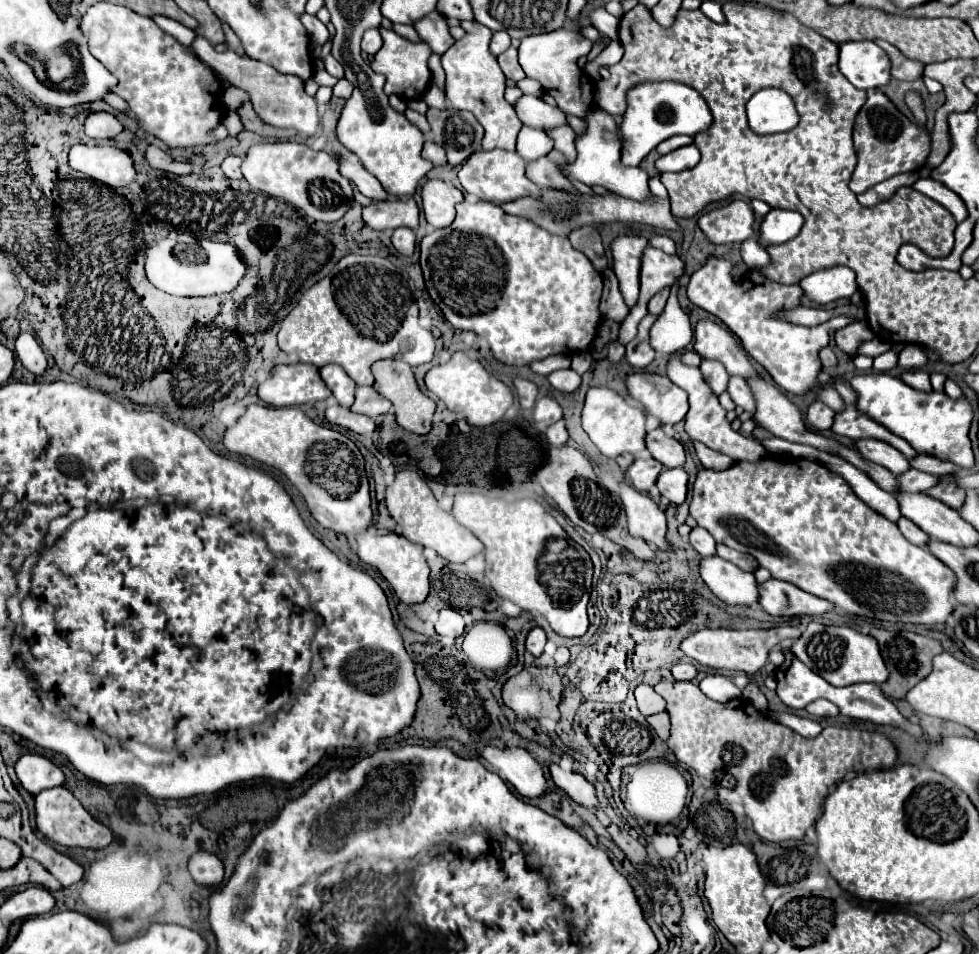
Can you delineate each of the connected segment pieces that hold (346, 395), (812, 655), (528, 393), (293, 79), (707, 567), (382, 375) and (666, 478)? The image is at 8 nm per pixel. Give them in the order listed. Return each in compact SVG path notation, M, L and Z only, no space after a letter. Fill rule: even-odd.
M324 365L320 369L322 381L328 385L332 395L342 407L350 407L356 393L356 383L346 375L346 371L338 365Z
M812 621L802 637L792 645L792 651L806 667L834 687L846 687L854 683L882 685L888 679L888 669L880 655L878 641L870 635L854 631L852 627L826 627Z
M514 379L514 387L518 391L518 399L522 409L532 409L538 399L538 387L526 379Z
M196 37L194 41L194 51L196 55L206 61L208 65L212 65L218 73L222 73L230 85L242 89L248 93L248 99L254 107L254 111L258 113L258 117L272 127L280 127L280 129L296 129L300 135L310 137L316 133L318 129L318 113L316 113L316 99L310 97L304 91L304 81L296 75L282 75L276 73L274 69L270 69L264 63L244 63L244 57L240 57L234 49L226 49L226 51L216 51L214 47L208 45L208 41L204 37Z
M706 557L700 561L700 575L710 591L726 605L754 607L758 605L758 583L752 573L740 571L730 561Z
M382 359L382 361L376 361L372 365L372 373L374 373L374 389L384 395L392 407L394 407L394 413L396 413L396 423L410 431L410 433L416 433L416 435L426 435L430 431L430 425L432 425L432 413L436 409L434 401L428 399L426 395L420 393L416 381L414 381L414 375L412 375L412 367L402 363L402 361L394 361L394 359Z
M682 467L664 469L658 477L660 493L674 505L682 505L688 493L688 473Z

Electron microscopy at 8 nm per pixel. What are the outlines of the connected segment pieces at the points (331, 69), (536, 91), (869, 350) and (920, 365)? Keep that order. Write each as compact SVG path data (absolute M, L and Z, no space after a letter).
M326 55L326 57L322 59L322 63L324 63L324 69L326 69L330 75L334 75L334 77L338 77L338 79L344 77L344 69L342 69L342 65L340 65L338 61L334 61L332 55Z
M522 79L520 83L518 83L518 89L522 91L522 93L530 93L530 95L536 95L536 97L542 97L542 85L538 83L538 81L534 81L534 79Z
M872 339L864 345L860 345L858 349L858 355L878 356L891 348L890 343L886 341L880 341L880 339Z
M908 345L900 355L898 355L898 367L904 371L912 369L924 369L928 365L928 357L922 353L920 347Z

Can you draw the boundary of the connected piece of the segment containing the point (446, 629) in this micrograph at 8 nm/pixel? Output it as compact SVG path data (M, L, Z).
M442 609L440 611L440 619L436 623L436 633L438 635L448 635L452 639L464 635L466 631L466 625L464 625L464 619L460 613L452 611L452 609Z

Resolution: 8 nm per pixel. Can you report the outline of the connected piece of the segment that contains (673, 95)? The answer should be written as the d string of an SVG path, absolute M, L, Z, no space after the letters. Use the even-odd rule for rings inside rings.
M648 81L644 85L638 85L632 89L632 93L628 93L628 109L620 123L622 165L638 167L640 161L664 139L674 135L694 135L696 131L700 133L708 129L708 123L712 123L710 109L700 93L692 87L674 81Z

